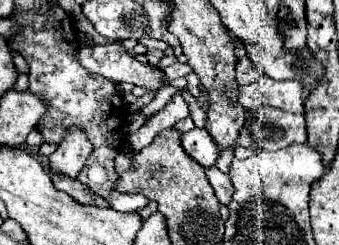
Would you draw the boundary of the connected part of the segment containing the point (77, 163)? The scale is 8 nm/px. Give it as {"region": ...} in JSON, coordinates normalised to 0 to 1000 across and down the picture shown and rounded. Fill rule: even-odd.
{"region":[[[209,514],[186,547],[186,571],[174,604],[145,637],[145,686],[150,702],[186,702],[209,727],[227,727],[233,694],[245,686],[251,653],[263,645],[274,612],[268,571],[245,539],[245,522]]]}

